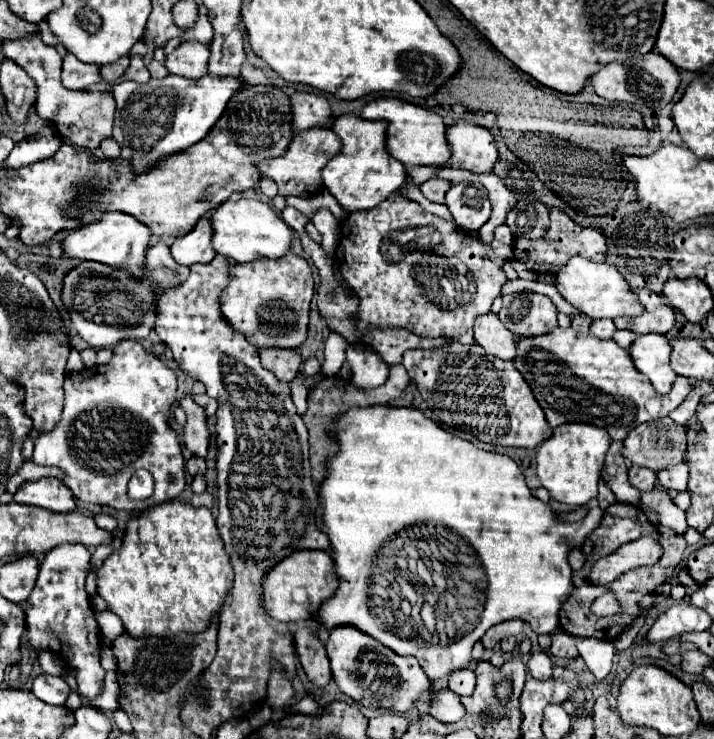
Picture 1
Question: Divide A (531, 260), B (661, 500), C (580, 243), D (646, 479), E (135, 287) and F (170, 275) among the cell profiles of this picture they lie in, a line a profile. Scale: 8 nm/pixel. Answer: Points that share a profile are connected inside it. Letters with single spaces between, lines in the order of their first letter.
A C
B
D
E F

